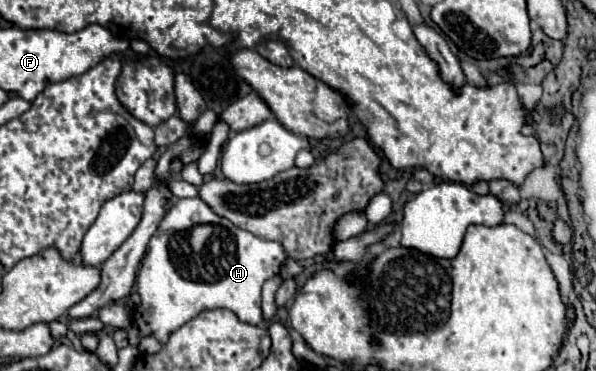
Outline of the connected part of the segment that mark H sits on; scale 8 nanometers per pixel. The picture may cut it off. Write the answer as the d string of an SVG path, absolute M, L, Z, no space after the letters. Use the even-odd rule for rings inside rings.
M201 198L175 200L171 204L171 208L167 210L165 218L161 220L159 230L153 234L153 238L149 242L149 250L147 250L143 262L141 262L141 270L139 270L139 278L137 278L137 292L141 296L141 304L133 312L133 322L139 328L139 336L141 338L153 336L161 344L165 344L169 340L169 336L175 330L179 330L183 324L187 324L189 320L193 320L201 312L215 310L215 308L233 310L241 322L255 324L255 326L263 324L261 286L263 286L265 280L279 274L285 260L287 260L287 254L285 254L285 250L279 242L261 240L261 238L253 236L251 232L237 228L227 218L215 214ZM197 224L213 224L215 230L213 230L213 234L211 234L211 238L205 246L205 256L203 258L187 258L187 250L185 250L187 248L187 232ZM207 262L213 266L211 272L205 266Z

